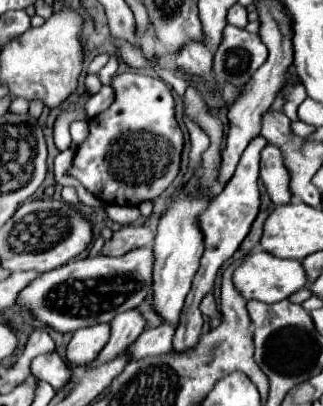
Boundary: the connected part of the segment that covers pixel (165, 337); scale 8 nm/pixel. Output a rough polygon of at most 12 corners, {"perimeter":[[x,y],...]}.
{"perimeter":[[176,326],[144,330],[130,346],[134,360],[172,350]]}

